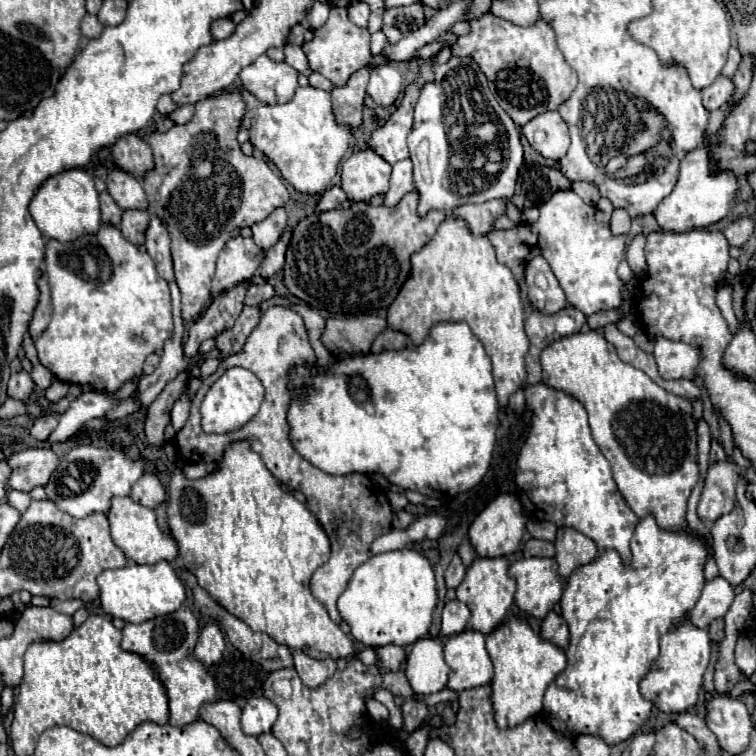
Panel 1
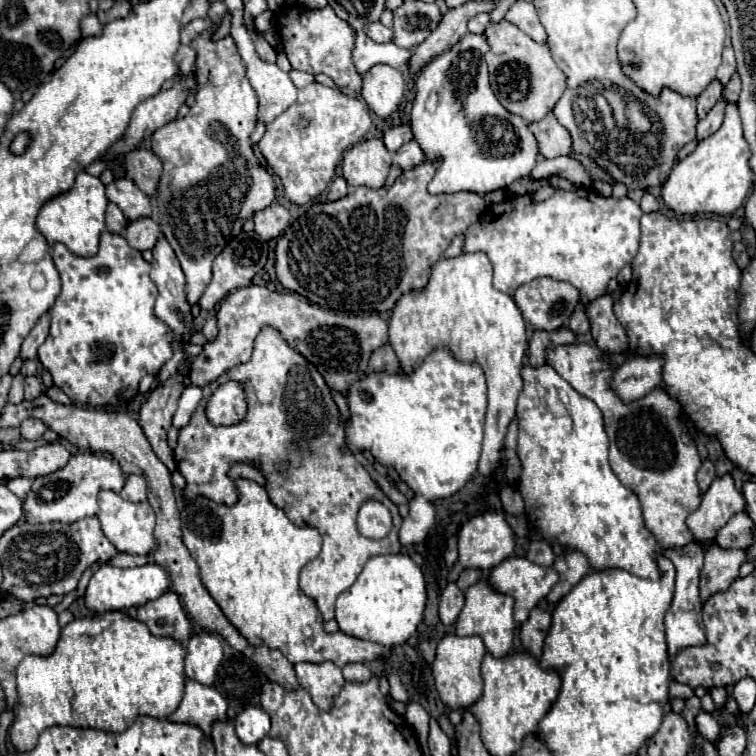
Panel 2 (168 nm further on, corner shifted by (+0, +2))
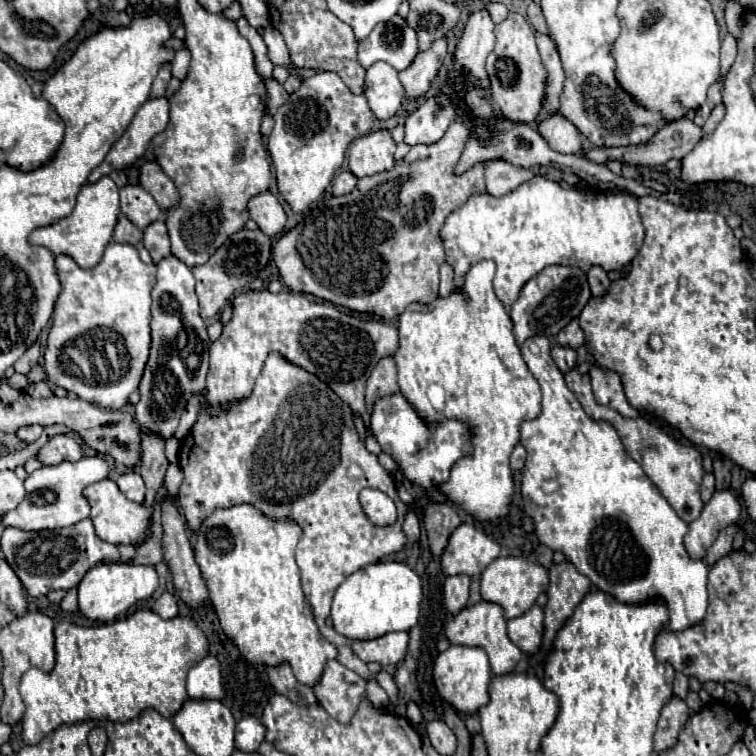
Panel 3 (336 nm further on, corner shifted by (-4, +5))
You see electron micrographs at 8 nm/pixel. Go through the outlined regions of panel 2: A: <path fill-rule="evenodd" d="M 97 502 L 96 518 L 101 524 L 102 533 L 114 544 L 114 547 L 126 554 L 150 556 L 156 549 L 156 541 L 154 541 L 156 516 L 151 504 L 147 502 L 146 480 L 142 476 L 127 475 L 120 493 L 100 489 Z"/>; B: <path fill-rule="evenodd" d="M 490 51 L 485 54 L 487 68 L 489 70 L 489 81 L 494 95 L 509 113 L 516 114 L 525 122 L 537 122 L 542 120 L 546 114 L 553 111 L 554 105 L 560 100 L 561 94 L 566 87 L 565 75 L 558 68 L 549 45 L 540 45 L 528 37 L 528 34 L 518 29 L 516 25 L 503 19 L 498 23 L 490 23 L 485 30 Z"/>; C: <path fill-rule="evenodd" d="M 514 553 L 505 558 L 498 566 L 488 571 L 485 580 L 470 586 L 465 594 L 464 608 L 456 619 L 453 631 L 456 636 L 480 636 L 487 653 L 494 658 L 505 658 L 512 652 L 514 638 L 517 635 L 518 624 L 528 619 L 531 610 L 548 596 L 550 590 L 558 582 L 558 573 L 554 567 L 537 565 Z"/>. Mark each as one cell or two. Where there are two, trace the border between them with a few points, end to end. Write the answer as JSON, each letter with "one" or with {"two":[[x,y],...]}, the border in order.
{"A":{"two":[[119,493],[120,496],[130,501],[146,501]]},"B":"one","C":{"two":[[486,578],[497,591],[512,598],[513,620],[517,624]]}}

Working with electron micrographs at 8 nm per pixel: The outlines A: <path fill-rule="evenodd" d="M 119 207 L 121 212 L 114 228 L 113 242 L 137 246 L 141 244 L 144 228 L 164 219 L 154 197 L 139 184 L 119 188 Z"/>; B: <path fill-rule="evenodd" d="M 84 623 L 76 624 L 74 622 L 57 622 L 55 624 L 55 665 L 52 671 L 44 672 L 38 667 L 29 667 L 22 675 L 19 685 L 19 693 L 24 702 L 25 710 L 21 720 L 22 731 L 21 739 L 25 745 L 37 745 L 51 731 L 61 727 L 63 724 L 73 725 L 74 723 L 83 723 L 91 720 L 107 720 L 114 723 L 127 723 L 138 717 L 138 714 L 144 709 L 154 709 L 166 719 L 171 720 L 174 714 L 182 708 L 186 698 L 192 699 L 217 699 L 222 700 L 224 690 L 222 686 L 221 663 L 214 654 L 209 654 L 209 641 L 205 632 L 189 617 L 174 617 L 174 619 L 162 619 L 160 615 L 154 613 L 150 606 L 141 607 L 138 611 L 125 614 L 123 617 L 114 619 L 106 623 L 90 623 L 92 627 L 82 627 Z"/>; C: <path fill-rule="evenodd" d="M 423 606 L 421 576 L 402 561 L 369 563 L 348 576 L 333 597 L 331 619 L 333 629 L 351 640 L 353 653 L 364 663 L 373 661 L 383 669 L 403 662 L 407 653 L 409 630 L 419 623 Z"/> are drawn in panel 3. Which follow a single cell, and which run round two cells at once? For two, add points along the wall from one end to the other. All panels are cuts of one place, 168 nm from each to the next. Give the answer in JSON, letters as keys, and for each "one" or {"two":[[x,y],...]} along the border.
{"A":{"two":[[120,212],[125,214],[142,230]]},"B":{"two":[[208,654],[198,660],[187,671],[185,689],[188,697]]},"C":{"two":[[408,632],[393,631],[374,638],[351,640]]}}

